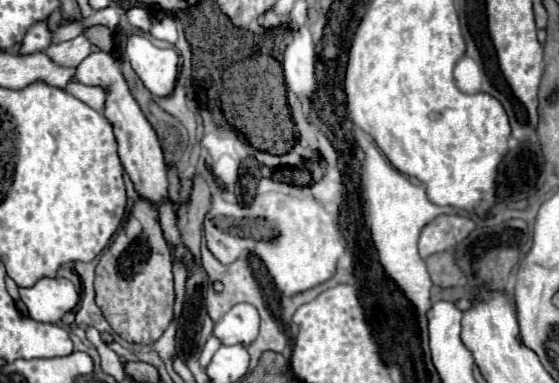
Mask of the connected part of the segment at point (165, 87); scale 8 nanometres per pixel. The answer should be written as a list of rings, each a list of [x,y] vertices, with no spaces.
[[[129,35],[125,55],[129,57],[133,71],[155,97],[173,93],[179,73],[179,55],[175,49],[161,49],[143,35]]]

